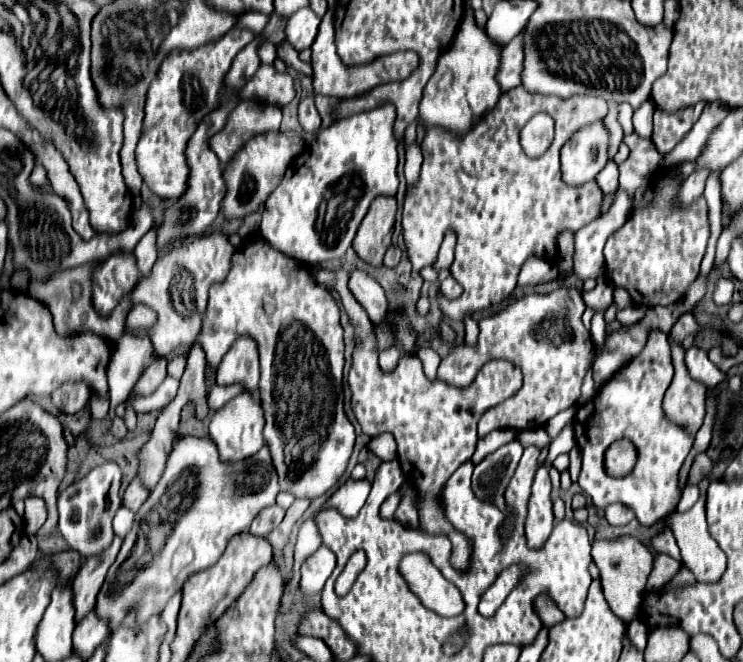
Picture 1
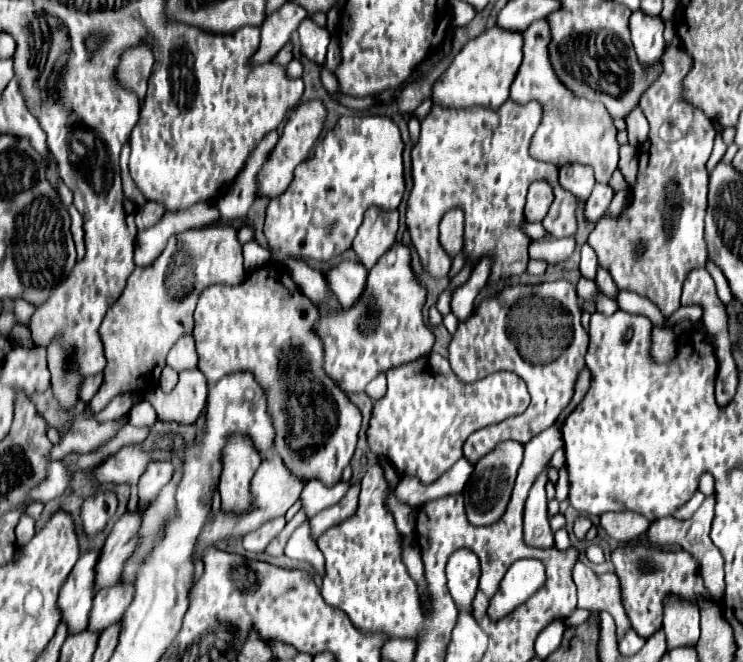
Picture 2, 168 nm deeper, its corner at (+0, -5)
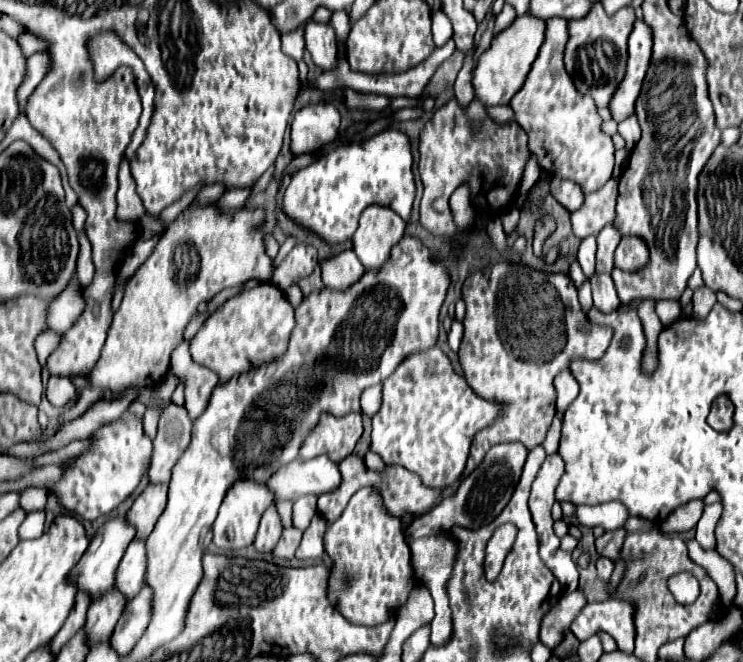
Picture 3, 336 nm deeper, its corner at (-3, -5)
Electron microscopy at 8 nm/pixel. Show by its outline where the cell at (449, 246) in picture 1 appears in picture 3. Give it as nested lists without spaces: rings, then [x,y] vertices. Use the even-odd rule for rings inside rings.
[[[463,184],[459,186],[453,196],[451,196],[451,212],[453,212],[453,222],[457,224],[459,232],[467,232],[467,228],[473,224],[473,206],[469,200],[469,186]]]

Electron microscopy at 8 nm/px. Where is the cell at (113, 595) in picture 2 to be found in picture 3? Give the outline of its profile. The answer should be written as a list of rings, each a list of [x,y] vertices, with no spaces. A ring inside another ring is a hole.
[[[131,542],[117,572],[115,572],[115,588],[125,596],[125,600],[133,600],[143,588],[145,576],[145,542]]]

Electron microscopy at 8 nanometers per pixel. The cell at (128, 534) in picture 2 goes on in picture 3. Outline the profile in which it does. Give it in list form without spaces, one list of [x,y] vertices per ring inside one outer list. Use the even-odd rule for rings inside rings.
[[[149,484],[127,512],[127,522],[137,530],[135,540],[145,540],[167,506],[167,484]]]

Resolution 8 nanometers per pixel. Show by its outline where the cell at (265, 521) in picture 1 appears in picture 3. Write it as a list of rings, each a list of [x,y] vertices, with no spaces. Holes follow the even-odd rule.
[[[269,506],[259,522],[259,530],[257,530],[253,546],[259,552],[271,552],[281,538],[281,530],[283,530],[283,526],[281,526],[281,518],[277,514],[277,508]]]

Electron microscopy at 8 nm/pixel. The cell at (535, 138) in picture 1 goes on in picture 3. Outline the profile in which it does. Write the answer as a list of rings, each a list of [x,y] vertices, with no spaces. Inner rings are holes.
[[[547,20],[545,42],[533,62],[523,88],[511,98],[515,120],[529,136],[529,148],[537,156],[539,166],[557,178],[577,182],[585,194],[599,190],[613,174],[615,146],[611,136],[601,128],[603,120],[591,96],[577,92],[571,76],[563,66],[563,50],[567,44],[567,20]]]

